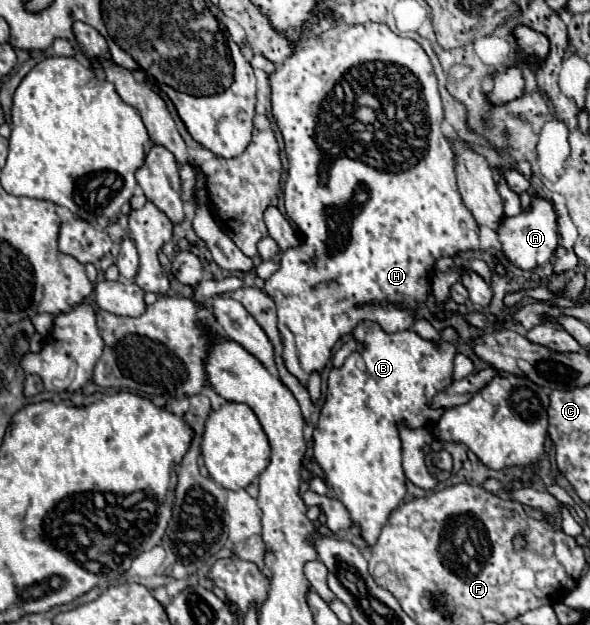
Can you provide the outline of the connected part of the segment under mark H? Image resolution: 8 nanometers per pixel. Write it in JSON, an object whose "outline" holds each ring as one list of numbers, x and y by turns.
{"outline":[[382,23,350,25,342,29,334,27,318,37,312,37,302,49,298,49,292,57,288,57,282,65,278,65,276,73,270,77,270,85,272,85,272,115,276,119,276,125,282,131,286,155,290,163,288,181,284,187,284,205,286,205,288,217,296,223,298,233,302,235,304,241,302,241,302,247,284,251,282,267,272,275,276,279,272,283,266,283,266,291,278,307,278,331,280,331,282,345,284,345,284,351,282,351,284,365,306,387,310,375,316,371,320,373,330,361,334,343,344,333,350,333,360,321,366,321,366,319,376,321,386,333,404,331,412,327,414,319,410,315,410,309,414,309,416,303,426,301,426,295,430,289,428,277,434,271,434,261,446,255,456,257,462,251,478,249,480,247,478,223,462,201,462,195,456,185,456,173,454,173,454,151,440,131,444,111,442,111,442,101,440,101,440,93,438,93,438,85,436,85,430,59,414,39,400,37]]}

